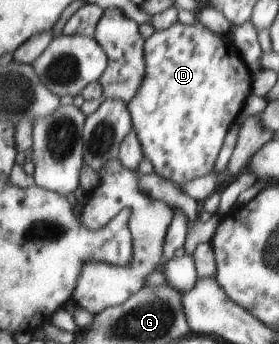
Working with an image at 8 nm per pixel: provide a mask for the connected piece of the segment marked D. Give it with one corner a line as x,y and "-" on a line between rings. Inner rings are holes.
177,21
171,28
154,31
146,38
143,50
144,79
137,94
127,105
143,158
148,159
157,176
178,185
210,174
214,158
222,146
222,138
250,94
250,70
238,56
238,50
234,50
222,35
211,34
198,22
189,26

